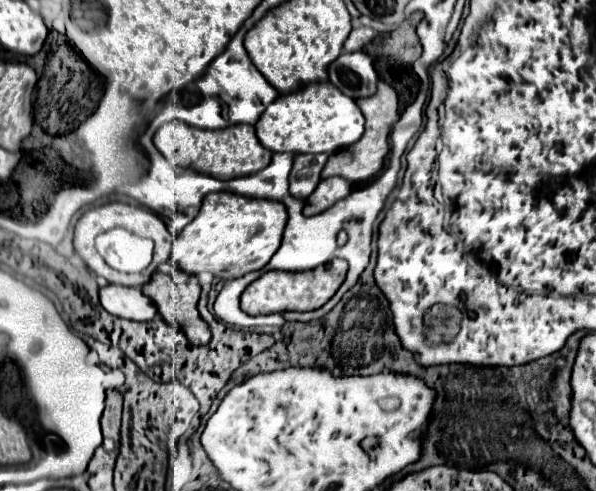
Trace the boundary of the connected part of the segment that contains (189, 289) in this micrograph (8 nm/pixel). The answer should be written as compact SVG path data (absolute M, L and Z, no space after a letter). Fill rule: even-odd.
M154 272L152 280L148 284L144 284L142 292L154 300L158 312L164 316L164 320L168 324L178 324L182 328L182 332L186 334L186 338L196 344L196 346L202 346L202 344L208 344L210 342L210 328L208 324L200 318L198 310L196 310L196 302L198 302L198 296L200 296L200 284L198 284L198 278L194 274L184 274L184 282L176 284L172 280L170 274L164 274L164 272Z

